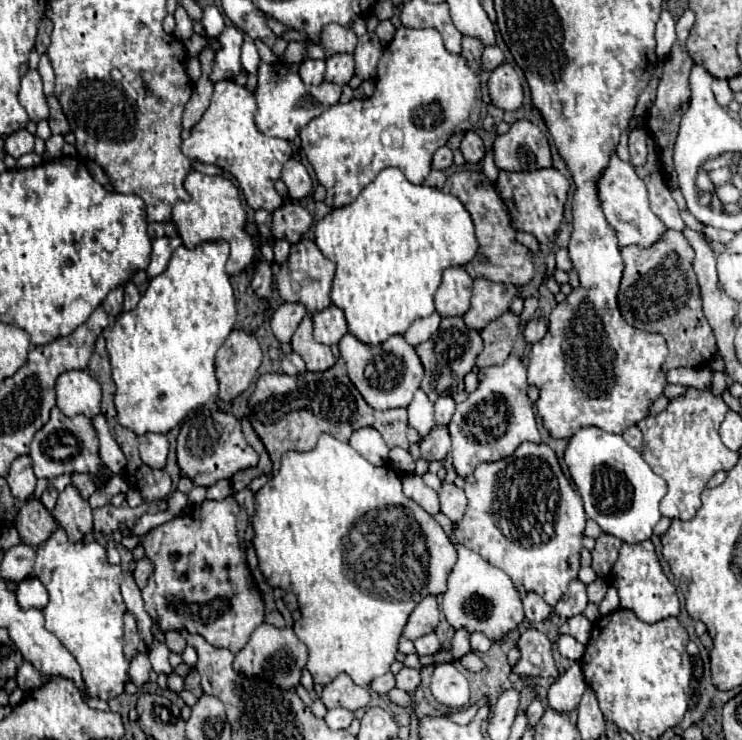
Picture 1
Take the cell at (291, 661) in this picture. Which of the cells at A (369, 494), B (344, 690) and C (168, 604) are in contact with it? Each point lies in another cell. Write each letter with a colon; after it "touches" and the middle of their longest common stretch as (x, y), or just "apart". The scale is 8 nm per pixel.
A: touches (304, 644)
B: apart
C: touches (249, 638)

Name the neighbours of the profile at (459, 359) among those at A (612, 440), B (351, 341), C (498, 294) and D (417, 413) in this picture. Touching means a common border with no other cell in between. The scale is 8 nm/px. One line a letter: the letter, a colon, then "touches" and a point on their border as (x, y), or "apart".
A: apart
B: touches (422, 366)
C: touches (469, 326)
D: touches (426, 394)

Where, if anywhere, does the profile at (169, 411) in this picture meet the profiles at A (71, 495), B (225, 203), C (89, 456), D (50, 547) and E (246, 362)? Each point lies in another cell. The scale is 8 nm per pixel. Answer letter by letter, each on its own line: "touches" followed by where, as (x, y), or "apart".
A: apart
B: touches (214, 240)
C: apart
D: apart
E: touches (214, 362)

